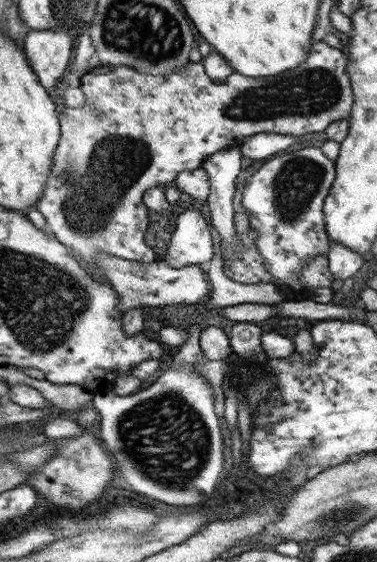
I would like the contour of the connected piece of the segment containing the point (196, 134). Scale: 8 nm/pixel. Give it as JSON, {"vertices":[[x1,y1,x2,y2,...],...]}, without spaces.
{"vertices":[[325,41,313,43,306,62,278,76,250,78,233,72,223,84,214,83,205,74,202,61,190,61,176,73,159,76,140,74,130,67,99,65,80,81,85,104,80,108,65,107,60,112,61,140,53,156,45,195,36,207,45,216,48,230,103,279,102,268,97,266,97,259,92,259,98,253,143,263,156,261,154,250,144,241,150,210,143,197,150,188,170,185,181,172,199,169,206,155,238,147,254,134,321,133,334,122,349,121,354,101,348,58,344,50]]}

